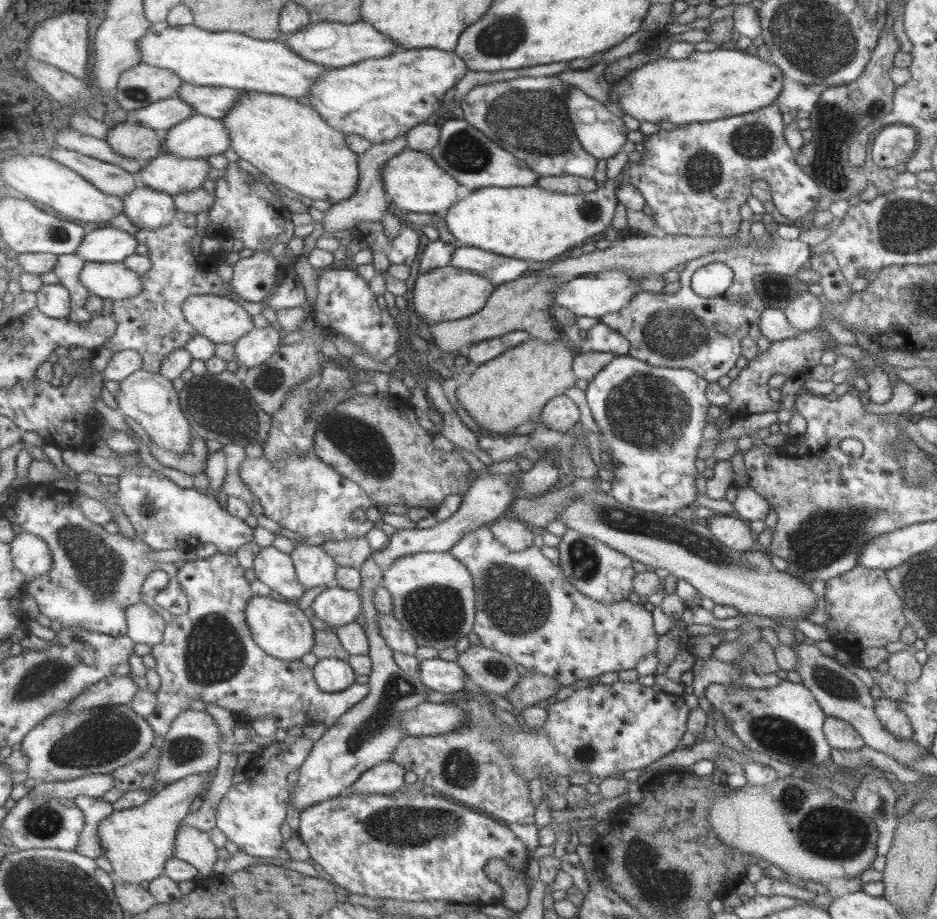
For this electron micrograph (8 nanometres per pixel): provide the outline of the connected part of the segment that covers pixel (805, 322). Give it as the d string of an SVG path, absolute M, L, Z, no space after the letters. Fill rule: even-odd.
M808 291L800 292L788 303L782 311L788 324L795 330L809 331L821 322L823 306L817 296L811 295Z

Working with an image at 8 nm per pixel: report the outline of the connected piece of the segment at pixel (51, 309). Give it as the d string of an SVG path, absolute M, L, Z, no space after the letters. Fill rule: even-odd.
M61 282L44 284L37 293L37 306L51 318L67 319L73 308L72 292Z

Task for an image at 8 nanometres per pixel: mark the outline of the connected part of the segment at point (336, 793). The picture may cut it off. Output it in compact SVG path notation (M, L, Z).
M371 555L360 568L362 572L362 602L365 612L365 630L370 638L373 672L369 676L370 693L361 703L343 715L315 742L313 750L299 769L299 779L294 784L293 807L299 812L315 803L339 797L351 790L363 773L371 767L389 762L396 748L407 742L402 727L402 718L412 708L429 700L429 687L421 680L405 672L395 661L395 650L383 638L378 623L378 608L374 603L374 592L383 586L384 570Z

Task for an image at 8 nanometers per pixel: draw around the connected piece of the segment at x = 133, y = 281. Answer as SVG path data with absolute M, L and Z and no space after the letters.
M88 262L80 279L93 295L113 302L133 298L143 290L141 275L124 263Z

